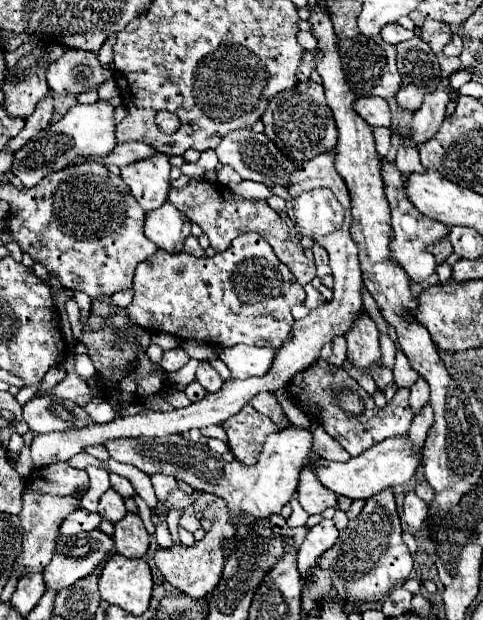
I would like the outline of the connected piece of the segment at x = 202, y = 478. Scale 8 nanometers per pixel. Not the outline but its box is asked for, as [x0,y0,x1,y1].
[104,425,312,529]

